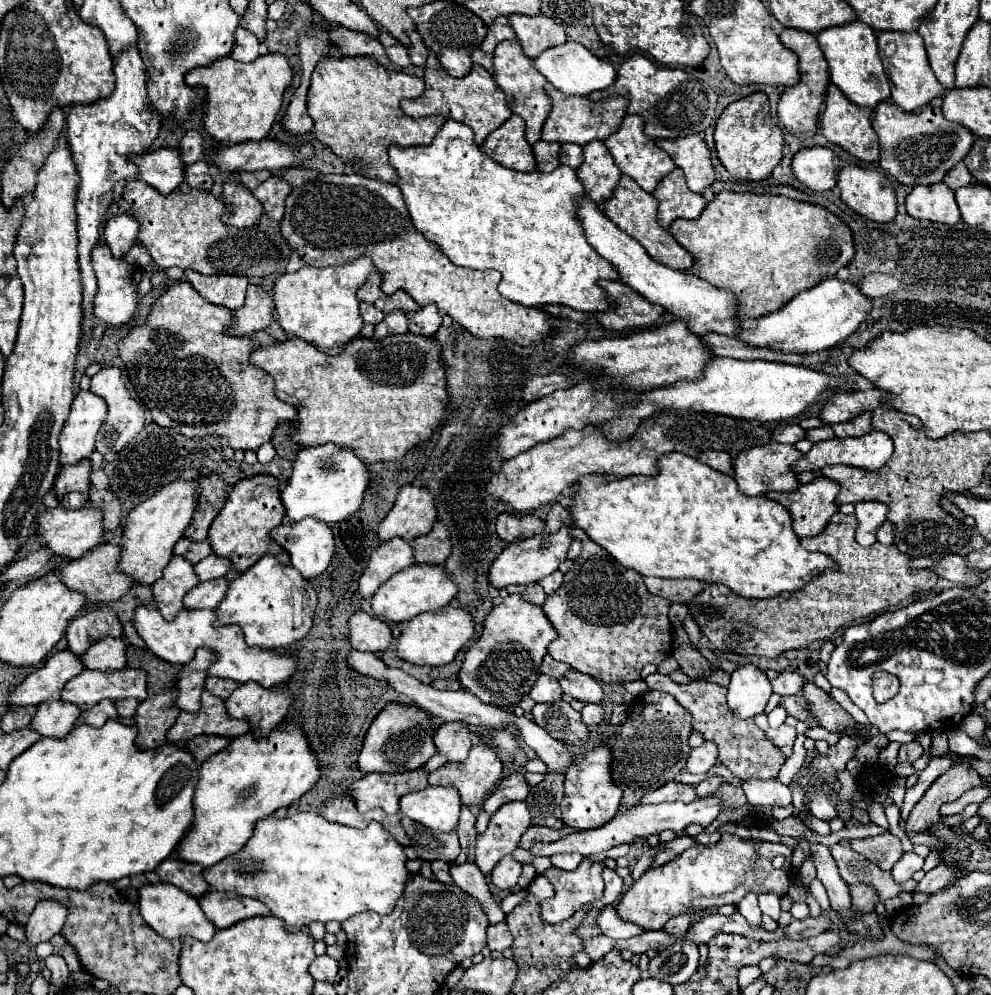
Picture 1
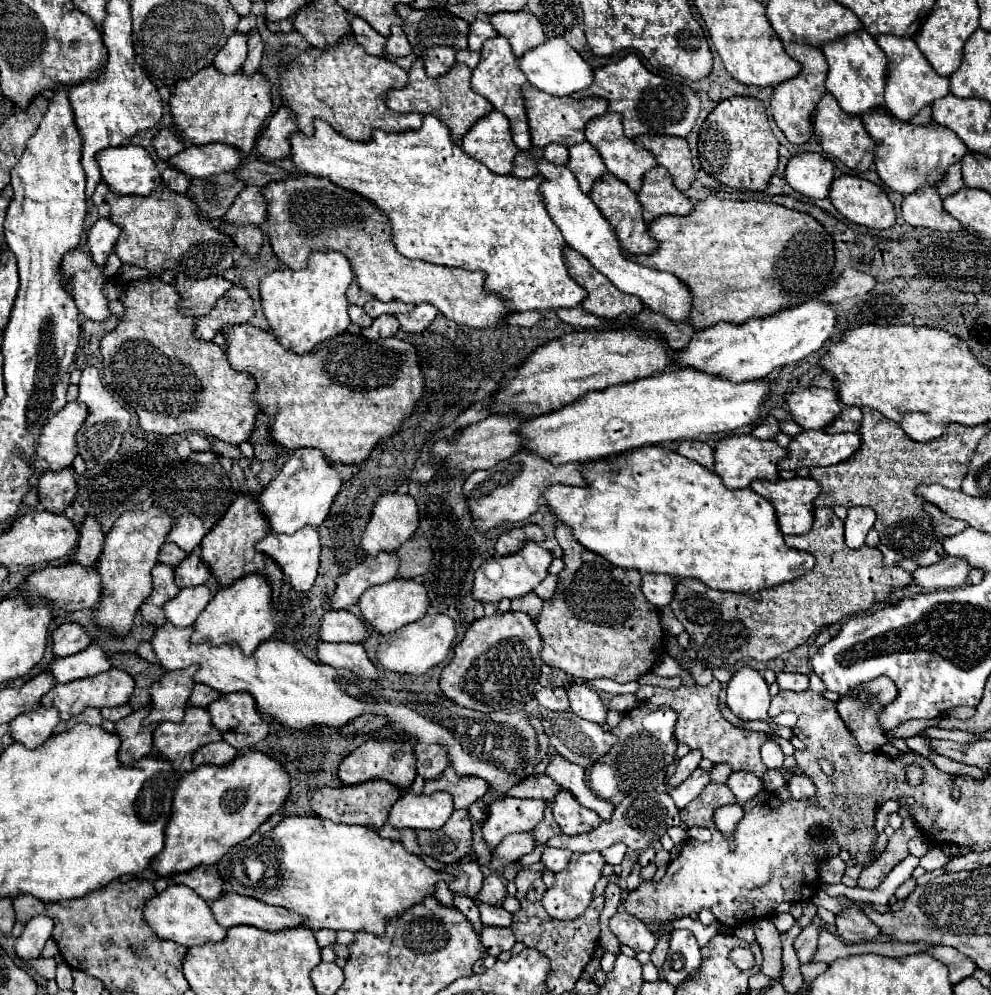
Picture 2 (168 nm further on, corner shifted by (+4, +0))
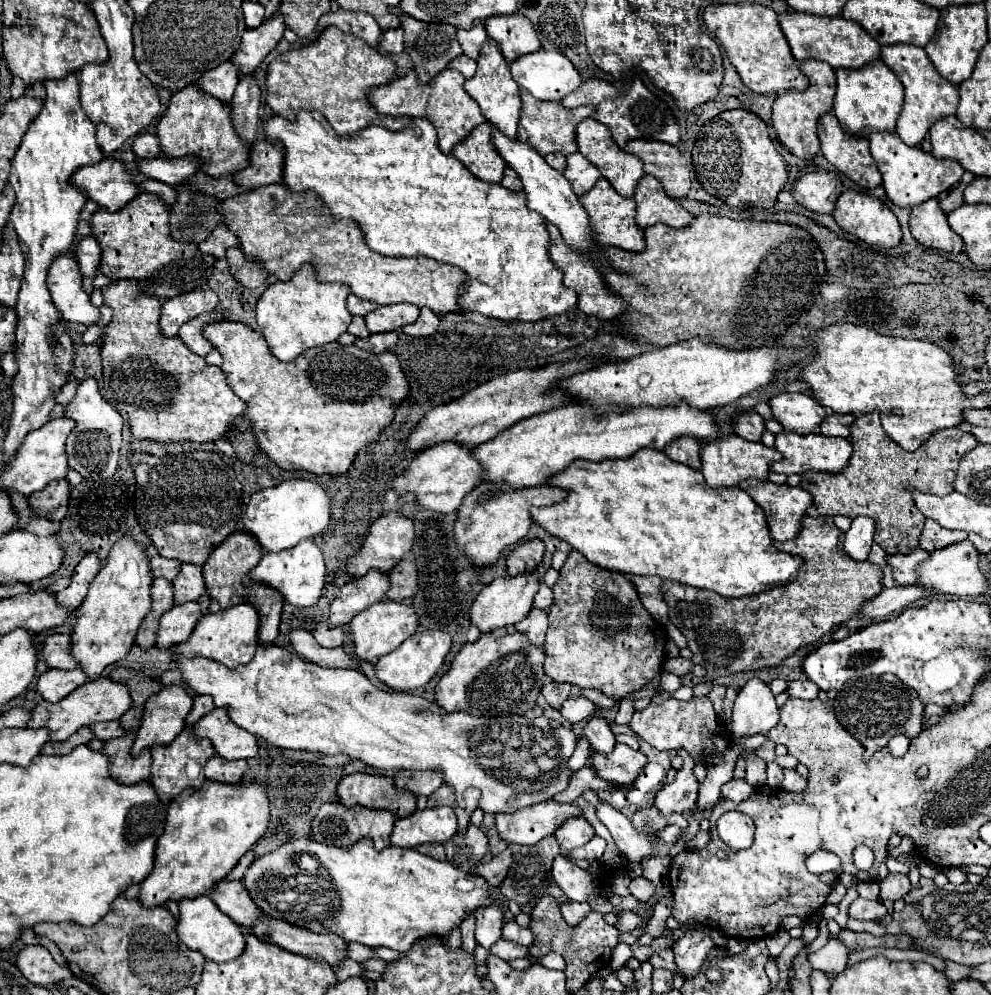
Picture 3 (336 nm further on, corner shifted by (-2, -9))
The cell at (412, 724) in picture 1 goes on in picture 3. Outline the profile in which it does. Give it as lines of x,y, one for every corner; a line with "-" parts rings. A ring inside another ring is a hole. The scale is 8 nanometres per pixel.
350,774
338,782
338,800
348,808
362,804
368,808
384,808
398,818
416,810
416,794
398,790
394,778
378,774

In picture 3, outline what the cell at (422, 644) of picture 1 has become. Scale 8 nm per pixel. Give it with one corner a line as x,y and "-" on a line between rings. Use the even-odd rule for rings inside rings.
422,630
412,634
406,642
402,642
396,650
384,654
376,662
376,676
382,684
392,690
412,690
424,686
444,664
446,654
450,652
452,638
448,632
442,630

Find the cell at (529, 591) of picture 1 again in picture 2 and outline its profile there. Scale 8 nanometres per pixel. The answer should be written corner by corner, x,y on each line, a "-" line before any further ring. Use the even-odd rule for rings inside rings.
528,593
520,599
512,599
512,607
510,611
522,611
526,615
530,615
532,619
536,619
542,611
542,599
536,593

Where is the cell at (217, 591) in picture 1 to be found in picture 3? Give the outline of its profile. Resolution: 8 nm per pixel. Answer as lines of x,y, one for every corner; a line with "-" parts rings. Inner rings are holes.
186,602
186,604
170,608
160,618
160,632
158,632
156,646
170,648
170,646
186,642
192,630
196,628
200,616
202,616
200,602

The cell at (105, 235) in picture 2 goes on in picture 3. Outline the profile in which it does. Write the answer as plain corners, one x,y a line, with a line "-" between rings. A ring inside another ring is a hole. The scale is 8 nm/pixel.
86,236
78,246
76,246
76,260
80,264
82,276
84,276
84,288
90,294
92,292
92,278
98,274
100,260
102,260
102,248
96,240
96,236

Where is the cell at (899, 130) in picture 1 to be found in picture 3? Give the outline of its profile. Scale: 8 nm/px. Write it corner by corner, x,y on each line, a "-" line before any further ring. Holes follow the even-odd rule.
874,132
868,140
870,152
882,174
882,186
886,190
886,196
896,206
918,206
930,198
936,198
940,192
950,190
964,174
964,168
962,164
958,164
958,160
938,160
930,152
924,152
920,146
904,144
896,132

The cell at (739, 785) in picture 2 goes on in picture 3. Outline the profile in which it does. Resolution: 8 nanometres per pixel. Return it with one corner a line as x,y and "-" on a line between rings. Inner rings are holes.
730,780
722,786
722,796
730,798
732,802
744,802
754,792
754,786
750,786
746,780

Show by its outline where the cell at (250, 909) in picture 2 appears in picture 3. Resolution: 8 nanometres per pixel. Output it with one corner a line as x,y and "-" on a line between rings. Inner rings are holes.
270,916
258,918
250,928
250,934
260,940
272,942
288,952
302,954
314,960
320,958
330,966
336,966
342,958
346,958
346,940
342,940
340,936
334,936
332,932
316,934
308,928
300,928
284,920
274,920

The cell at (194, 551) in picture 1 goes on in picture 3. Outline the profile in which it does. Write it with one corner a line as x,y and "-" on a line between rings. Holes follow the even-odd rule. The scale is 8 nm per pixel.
154,556
150,558
150,568
152,568
152,574
156,578
166,578
166,580
174,580
180,572
180,562
178,560
168,560
164,556

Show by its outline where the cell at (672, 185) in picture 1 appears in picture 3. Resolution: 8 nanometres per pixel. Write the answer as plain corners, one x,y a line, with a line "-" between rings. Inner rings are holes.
642,176
642,180
636,186
636,224
640,228
654,226
658,222
672,226
672,228
684,228
688,226
694,216
674,198
670,198
662,184
654,176

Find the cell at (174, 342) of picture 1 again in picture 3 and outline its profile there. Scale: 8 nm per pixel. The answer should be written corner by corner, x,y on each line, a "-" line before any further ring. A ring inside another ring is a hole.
118,280
112,286
102,288
104,304
114,310
112,322
102,336
102,366
104,378
100,384
102,396
118,410
126,412
130,420
130,432
140,440
154,442
216,442
226,438
236,416
244,416
246,402
242,402
226,384
226,374
218,366
206,364
202,356
196,356
178,336
164,336
160,332
160,308
162,302
154,294
142,292
136,280

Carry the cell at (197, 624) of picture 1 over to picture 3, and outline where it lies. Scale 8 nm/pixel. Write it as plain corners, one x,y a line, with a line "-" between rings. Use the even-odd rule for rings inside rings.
266,644
256,650
254,660
246,666
226,668
220,662
206,658
180,658
176,660
184,682
196,690
196,694
214,696
216,706
226,706
234,724
248,732
268,740
268,744
292,750
312,750
322,754
348,754
378,770
436,770
442,768
444,782
452,784
458,794
474,786
482,792
480,808
490,814
516,812
520,808
550,800
554,794
566,788
572,770
566,760
576,748
576,736
562,724
554,724
546,716
528,720
524,716
506,716
494,720
474,718
466,712
448,714
436,702
408,694
390,692
374,686
358,670
322,668
306,662
296,652
290,652
276,644

